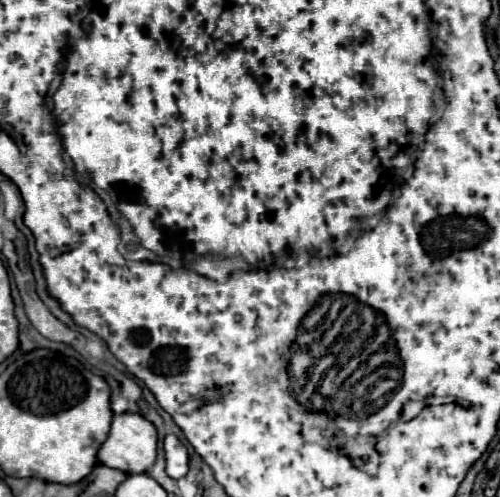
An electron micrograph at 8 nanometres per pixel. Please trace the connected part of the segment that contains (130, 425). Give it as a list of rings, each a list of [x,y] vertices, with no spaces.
[[[139,413],[115,415],[111,421],[109,437],[97,453],[99,463],[125,473],[147,473],[153,467],[155,457],[157,457],[157,429]]]

